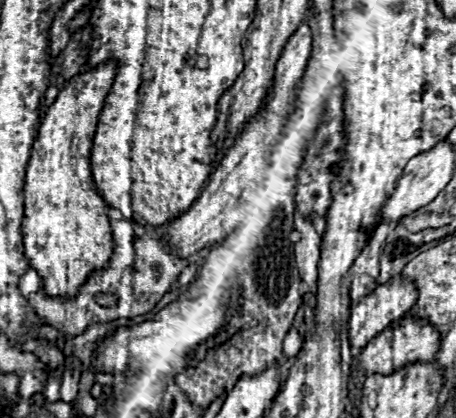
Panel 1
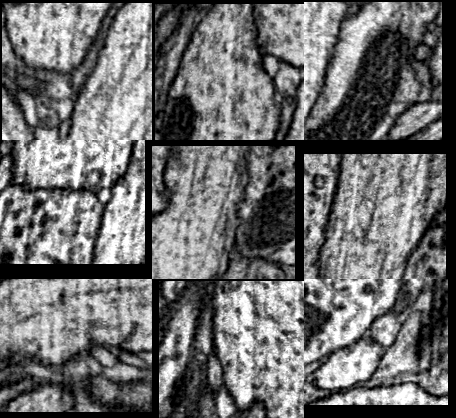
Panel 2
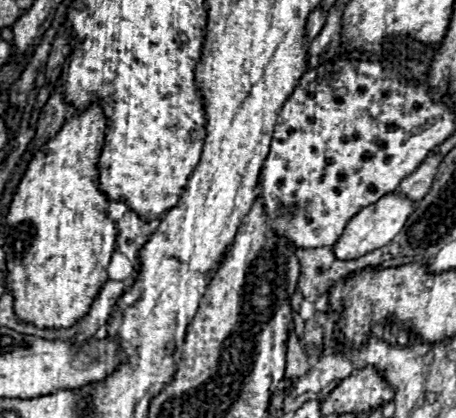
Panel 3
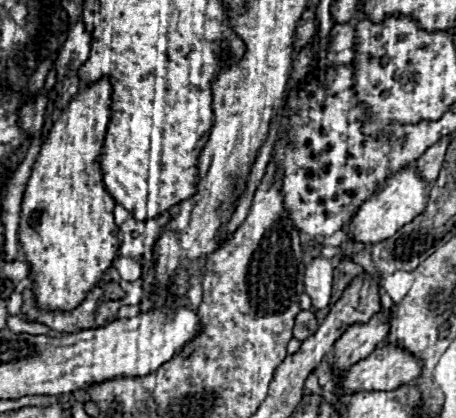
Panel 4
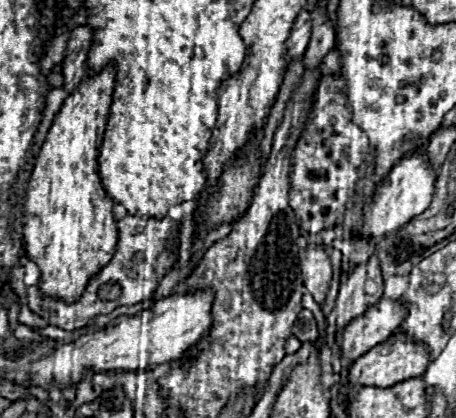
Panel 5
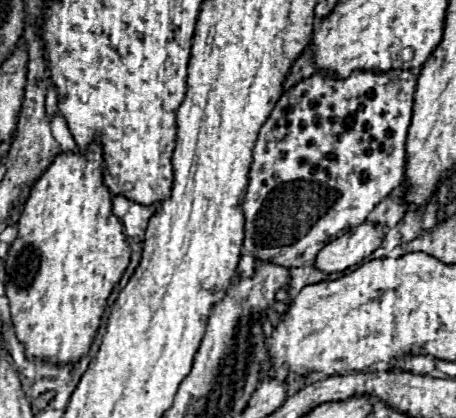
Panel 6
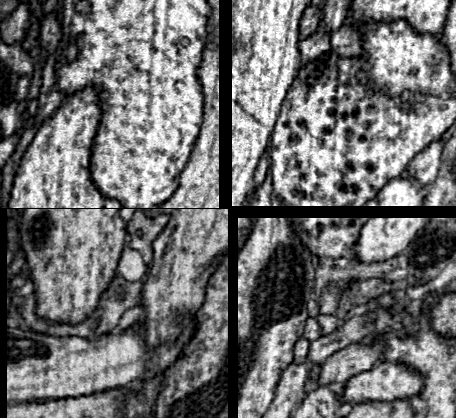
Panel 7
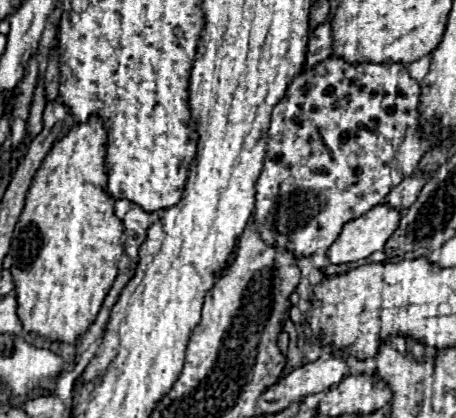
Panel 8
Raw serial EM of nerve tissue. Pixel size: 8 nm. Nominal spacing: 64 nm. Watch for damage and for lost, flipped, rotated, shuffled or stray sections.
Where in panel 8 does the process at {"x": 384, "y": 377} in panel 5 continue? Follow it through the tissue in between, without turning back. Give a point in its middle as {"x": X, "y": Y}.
{"x": 359, "y": 395}

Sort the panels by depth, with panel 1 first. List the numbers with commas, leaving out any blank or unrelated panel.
1, 5, 4, 7, 3, 8, 2, 6

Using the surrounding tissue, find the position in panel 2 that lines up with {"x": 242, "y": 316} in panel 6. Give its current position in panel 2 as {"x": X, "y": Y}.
{"x": 382, "y": 43}

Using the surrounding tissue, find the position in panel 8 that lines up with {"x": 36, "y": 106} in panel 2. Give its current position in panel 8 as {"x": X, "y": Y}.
{"x": 37, "y": 388}

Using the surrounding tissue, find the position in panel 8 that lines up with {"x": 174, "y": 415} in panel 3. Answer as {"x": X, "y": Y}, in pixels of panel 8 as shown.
{"x": 175, "y": 413}

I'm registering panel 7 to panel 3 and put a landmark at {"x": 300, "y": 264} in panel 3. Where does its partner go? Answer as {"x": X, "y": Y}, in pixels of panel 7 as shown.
{"x": 314, "y": 275}

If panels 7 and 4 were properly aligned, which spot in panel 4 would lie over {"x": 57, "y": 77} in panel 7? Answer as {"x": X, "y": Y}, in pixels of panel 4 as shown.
{"x": 69, "y": 78}

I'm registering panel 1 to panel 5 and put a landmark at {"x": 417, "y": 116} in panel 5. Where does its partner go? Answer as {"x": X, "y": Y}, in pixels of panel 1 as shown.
{"x": 433, "y": 113}

